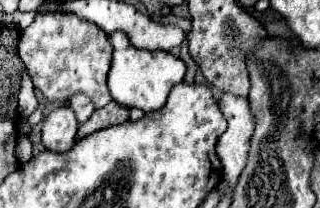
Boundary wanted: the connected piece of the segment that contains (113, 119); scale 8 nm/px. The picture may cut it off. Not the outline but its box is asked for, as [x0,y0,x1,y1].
[77,102,129,138]

